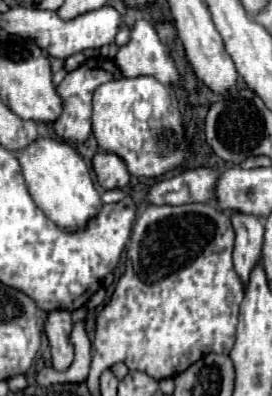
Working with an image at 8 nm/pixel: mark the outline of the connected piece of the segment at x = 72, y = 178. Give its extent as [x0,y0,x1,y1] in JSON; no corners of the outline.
[17,139,103,233]

